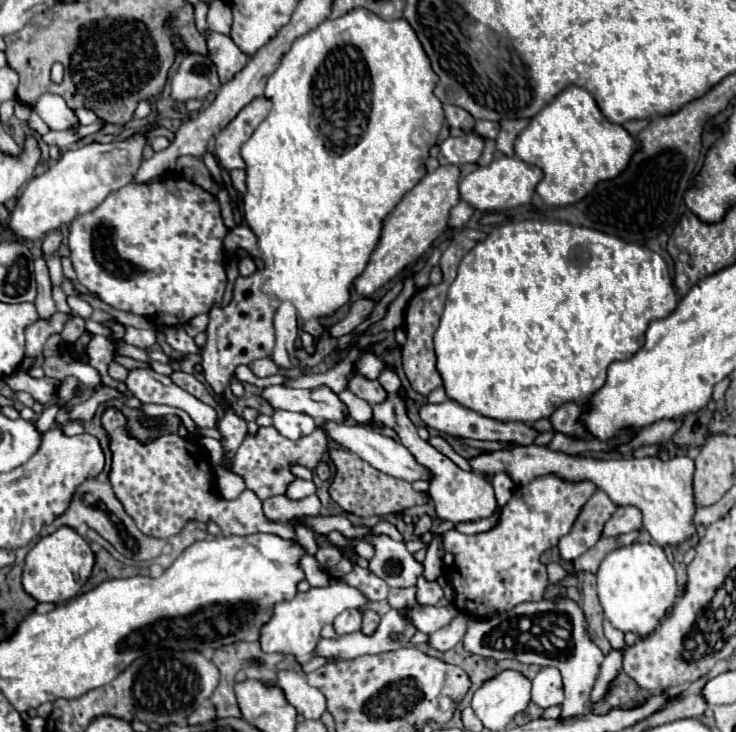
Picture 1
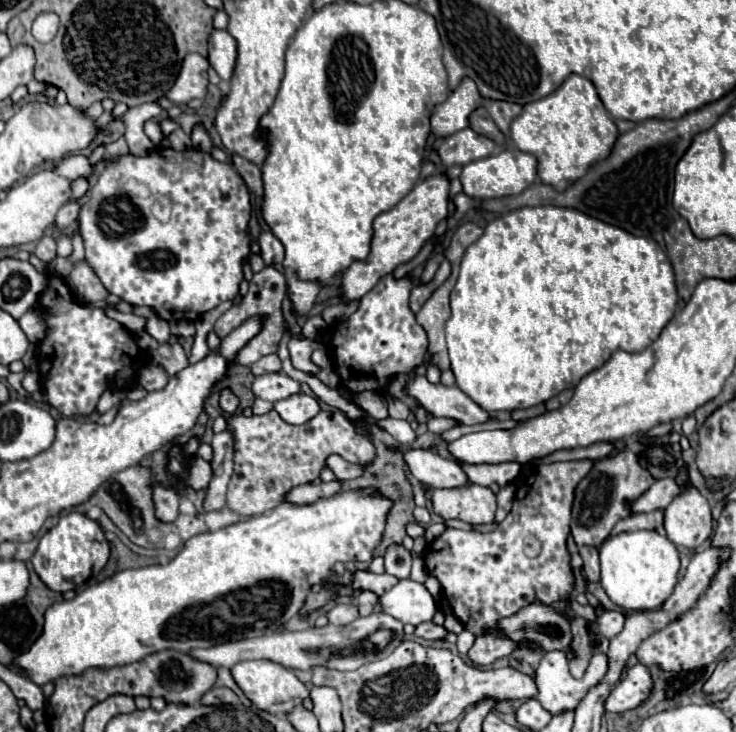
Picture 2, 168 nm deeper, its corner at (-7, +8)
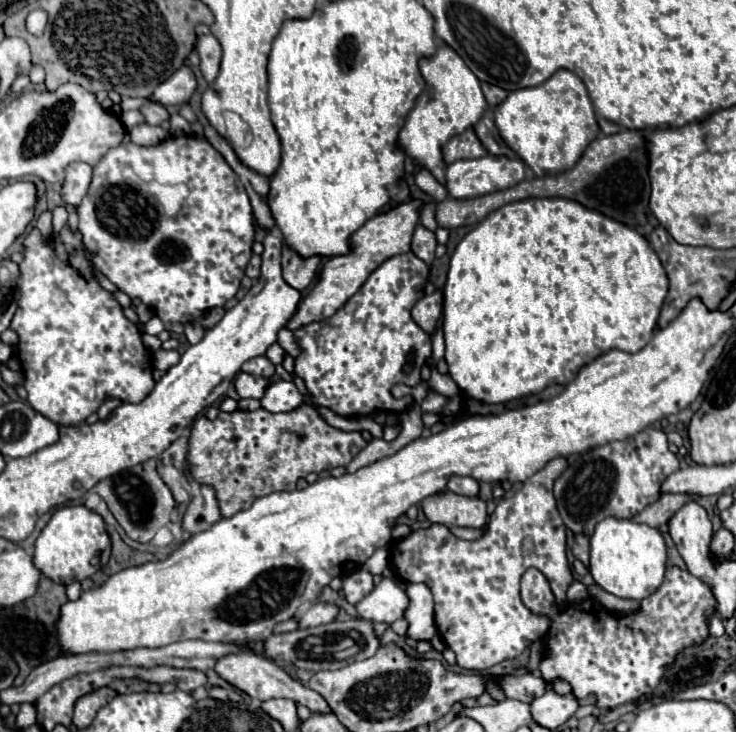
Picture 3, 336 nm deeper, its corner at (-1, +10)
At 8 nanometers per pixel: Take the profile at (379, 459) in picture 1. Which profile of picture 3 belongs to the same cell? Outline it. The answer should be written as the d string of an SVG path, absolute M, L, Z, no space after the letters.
M451 477L447 489L457 493L457 495L465 495L465 497L479 495L479 483L473 477Z

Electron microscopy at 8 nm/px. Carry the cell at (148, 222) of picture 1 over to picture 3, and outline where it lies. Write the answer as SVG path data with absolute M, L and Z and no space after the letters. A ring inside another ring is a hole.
M193 135L169 137L153 147L123 143L117 149L111 149L93 169L89 193L77 211L83 243L89 251L97 253L93 257L95 267L131 299L141 299L145 305L149 305L153 313L165 323L191 323L197 321L207 309L223 307L225 301L229 301L239 291L241 279L245 277L245 267L253 255L251 247L255 225L245 187L221 153L213 149L207 139ZM139 181L157 181L163 185L185 183L191 193L181 213L175 219L169 219L163 209L155 209L155 197L145 187L141 187Z

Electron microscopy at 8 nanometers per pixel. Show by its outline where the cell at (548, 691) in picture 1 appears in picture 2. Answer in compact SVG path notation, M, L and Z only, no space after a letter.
M549 651L543 655L537 671L535 671L535 683L537 683L537 701L553 715L575 709L577 703L583 699L583 695L603 679L607 671L607 657L599 655L599 675L593 671L587 671L583 679L573 679L569 673L567 657L563 651Z

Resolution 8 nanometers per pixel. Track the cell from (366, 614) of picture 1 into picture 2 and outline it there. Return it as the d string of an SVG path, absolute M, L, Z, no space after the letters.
M361 591L359 599L357 599L357 603L359 603L359 613L361 613L361 615L371 615L377 599L379 599L379 597L377 597L375 593L371 593L371 591Z

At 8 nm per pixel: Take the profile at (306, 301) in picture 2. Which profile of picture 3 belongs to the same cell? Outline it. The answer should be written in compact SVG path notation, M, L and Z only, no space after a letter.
M283 245L283 277L285 277L285 281L291 287L303 291L315 277L319 261L321 261L319 255L301 257L289 245Z

